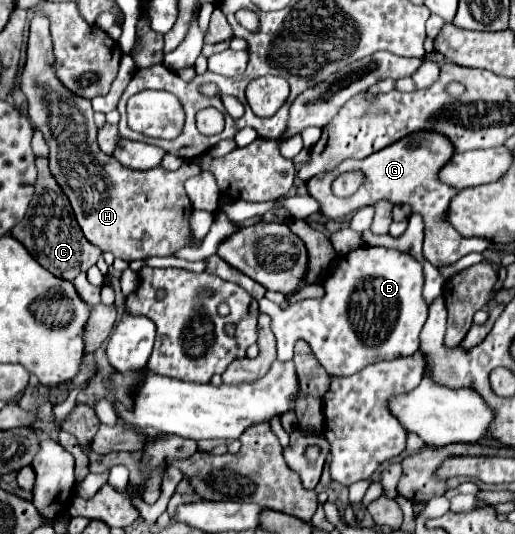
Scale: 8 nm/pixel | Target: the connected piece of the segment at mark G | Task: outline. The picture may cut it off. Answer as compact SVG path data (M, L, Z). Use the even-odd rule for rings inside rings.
M417 131L411 133L393 145L387 145L385 149L373 153L367 159L345 159L339 167L319 173L313 179L307 181L309 195L313 195L321 203L321 213L331 219L341 219L345 215L353 215L361 207L375 205L375 201L389 201L393 205L409 205L413 213L421 213L423 225L425 225L425 243L423 243L423 255L431 263L453 263L459 257L471 252L482 253L489 245L489 241L483 239L465 239L461 237L455 227L447 219L447 209L453 197L459 193L455 187L445 185L439 179L439 171L449 163L449 159L455 155L455 147L443 133L437 131ZM343 169L361 169L365 173L365 183L359 187L359 191L351 197L335 197L331 193L331 183L337 175L343 173Z

